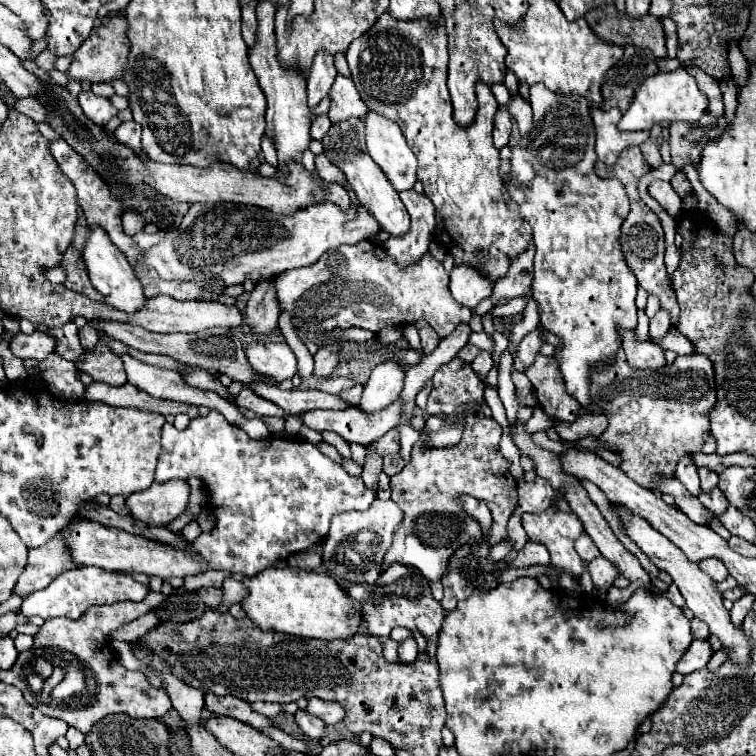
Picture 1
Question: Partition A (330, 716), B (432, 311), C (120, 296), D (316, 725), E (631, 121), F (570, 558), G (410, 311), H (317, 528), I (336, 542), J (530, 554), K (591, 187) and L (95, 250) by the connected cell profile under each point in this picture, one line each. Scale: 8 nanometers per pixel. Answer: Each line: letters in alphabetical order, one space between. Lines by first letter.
A
B G
C L
D
E
F
H
I
J
K

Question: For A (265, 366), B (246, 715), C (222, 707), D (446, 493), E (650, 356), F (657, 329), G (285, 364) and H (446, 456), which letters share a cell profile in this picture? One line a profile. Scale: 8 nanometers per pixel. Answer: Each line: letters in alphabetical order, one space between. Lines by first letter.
A G
B C
D H
E
F

